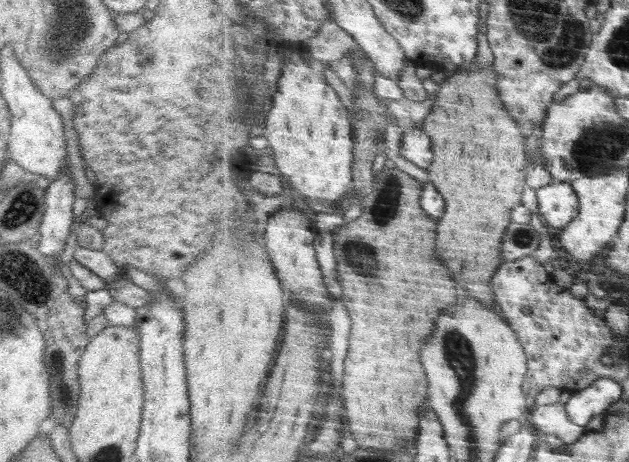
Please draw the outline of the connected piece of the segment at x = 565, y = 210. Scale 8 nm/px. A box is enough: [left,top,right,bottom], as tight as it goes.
[537,182,581,229]

